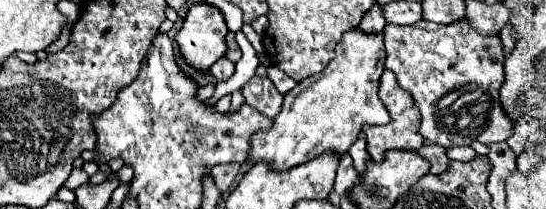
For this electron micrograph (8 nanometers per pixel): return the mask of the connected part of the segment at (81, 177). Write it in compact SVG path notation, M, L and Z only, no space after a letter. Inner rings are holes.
M74 169L72 173L70 173L70 177L66 179L66 183L64 183L64 187L68 187L68 189L76 189L76 187L80 187L80 185L84 185L88 181L88 175L82 171L82 169Z

